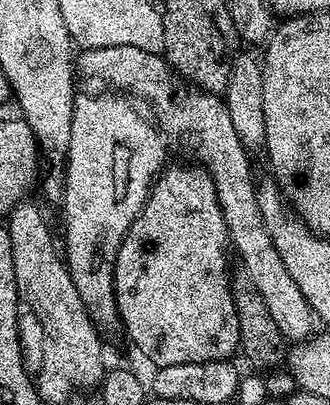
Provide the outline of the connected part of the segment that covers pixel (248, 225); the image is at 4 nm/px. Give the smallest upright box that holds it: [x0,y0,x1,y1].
[74,45,313,340]

